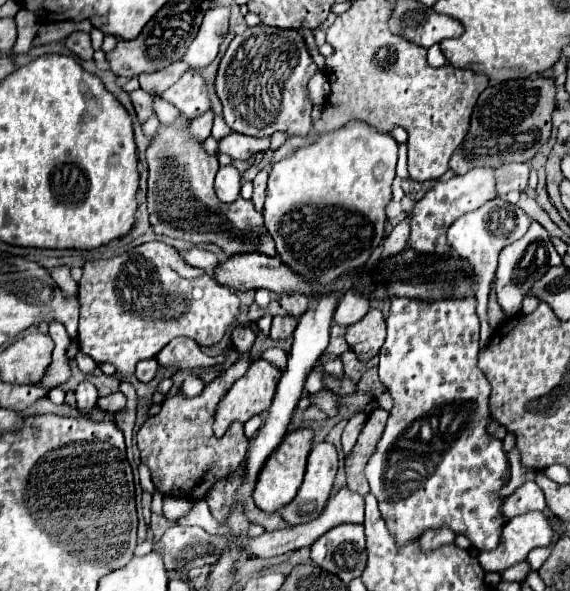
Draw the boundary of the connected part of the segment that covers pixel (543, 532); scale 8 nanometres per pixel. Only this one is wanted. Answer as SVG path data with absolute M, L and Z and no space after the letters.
M528 512L504 524L500 544L492 552L478 556L486 572L504 572L506 568L524 562L528 552L538 546L548 546L554 538L554 528L544 512Z

